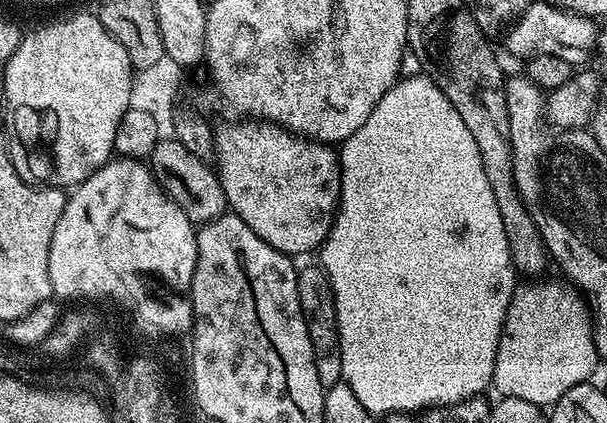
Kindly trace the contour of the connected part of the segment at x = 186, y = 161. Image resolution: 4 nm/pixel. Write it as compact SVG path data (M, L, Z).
M174 136L160 137L151 153L149 165L155 179L159 181L159 187L179 205L192 222L212 222L228 209L227 197L212 163L204 155L189 152L189 148L185 148L185 144L178 142Z

